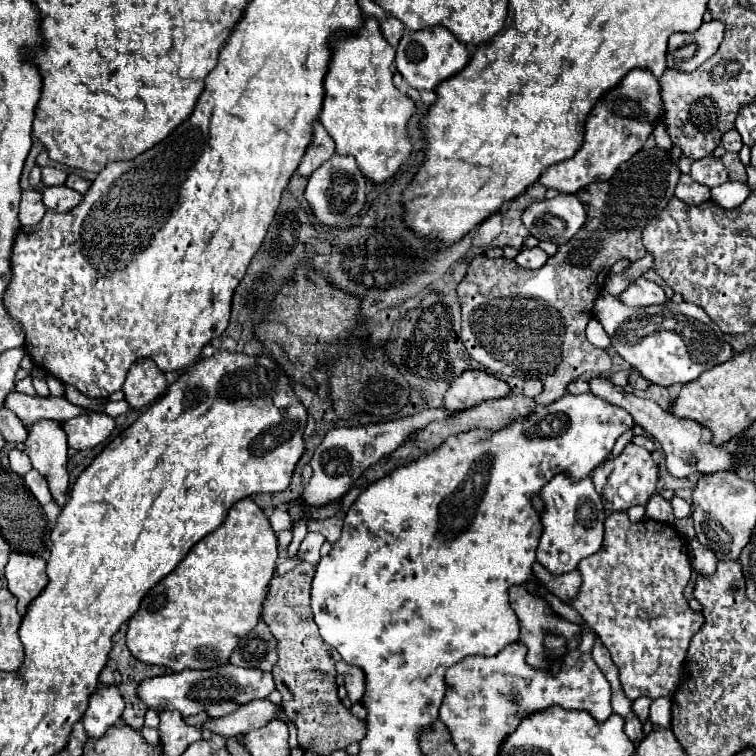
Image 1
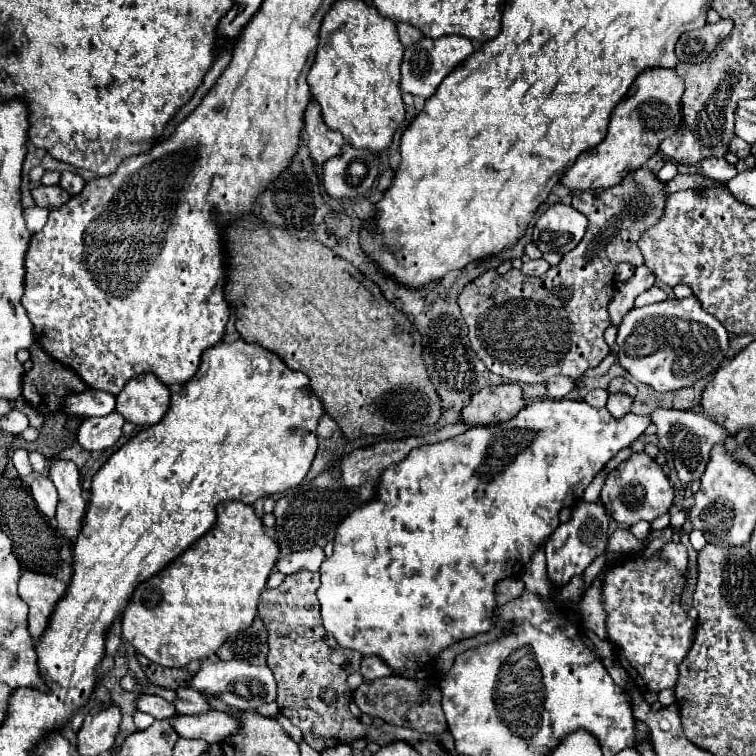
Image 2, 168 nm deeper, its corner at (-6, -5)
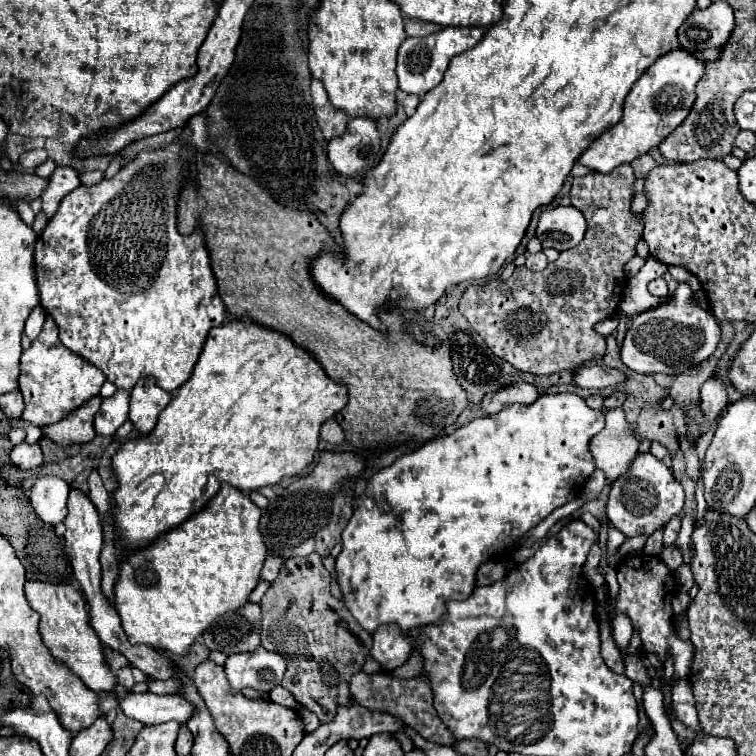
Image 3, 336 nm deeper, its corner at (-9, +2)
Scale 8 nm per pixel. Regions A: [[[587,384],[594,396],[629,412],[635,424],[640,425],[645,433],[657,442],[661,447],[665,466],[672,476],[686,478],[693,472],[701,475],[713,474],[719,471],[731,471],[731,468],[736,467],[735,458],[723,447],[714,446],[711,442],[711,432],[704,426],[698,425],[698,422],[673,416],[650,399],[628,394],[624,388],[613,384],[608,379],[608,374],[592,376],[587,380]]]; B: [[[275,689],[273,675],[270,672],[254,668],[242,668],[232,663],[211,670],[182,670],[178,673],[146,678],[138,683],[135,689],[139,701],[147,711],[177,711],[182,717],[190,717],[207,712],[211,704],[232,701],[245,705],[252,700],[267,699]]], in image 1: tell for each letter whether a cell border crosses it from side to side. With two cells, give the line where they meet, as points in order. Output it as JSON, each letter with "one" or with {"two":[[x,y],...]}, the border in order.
{"A":"one","B":"one"}

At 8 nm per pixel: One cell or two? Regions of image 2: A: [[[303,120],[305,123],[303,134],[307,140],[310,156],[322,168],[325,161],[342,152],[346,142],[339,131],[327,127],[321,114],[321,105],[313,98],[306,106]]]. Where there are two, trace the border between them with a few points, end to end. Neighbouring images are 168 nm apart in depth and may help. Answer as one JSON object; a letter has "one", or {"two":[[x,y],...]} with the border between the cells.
{"A":"one"}

